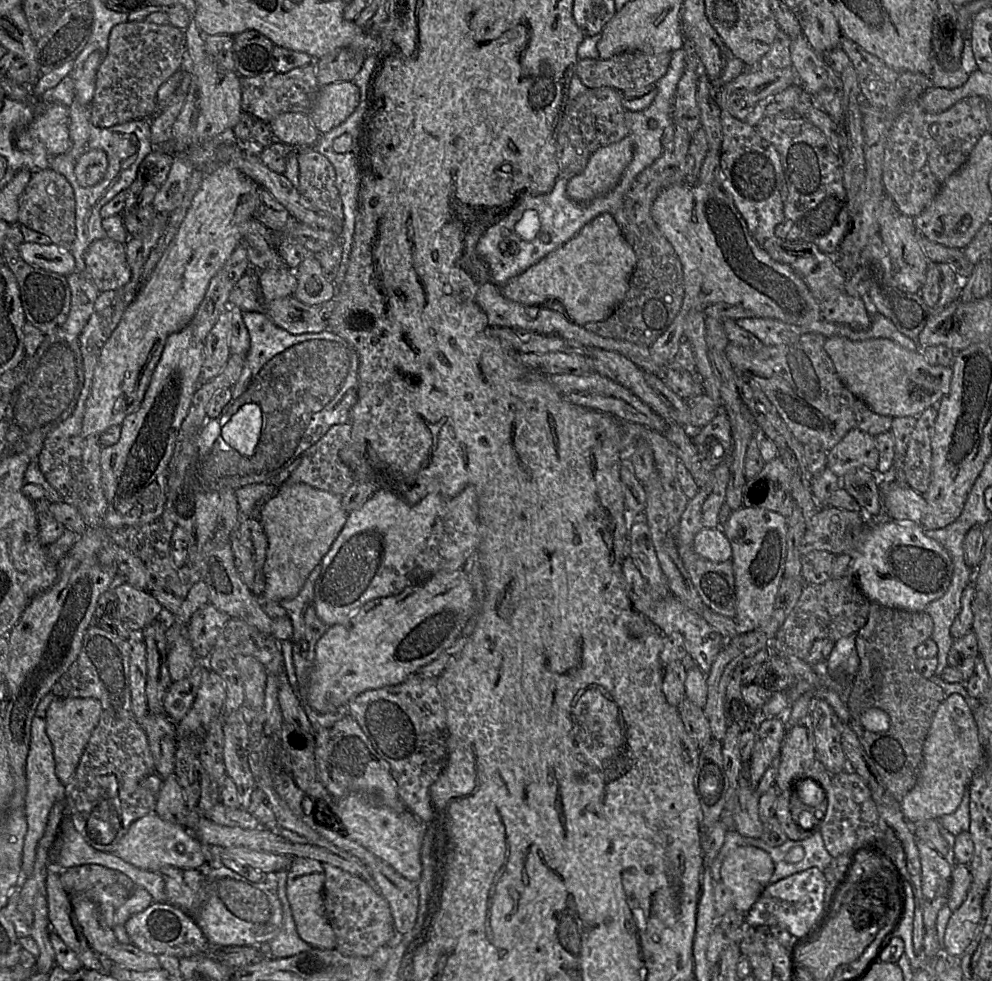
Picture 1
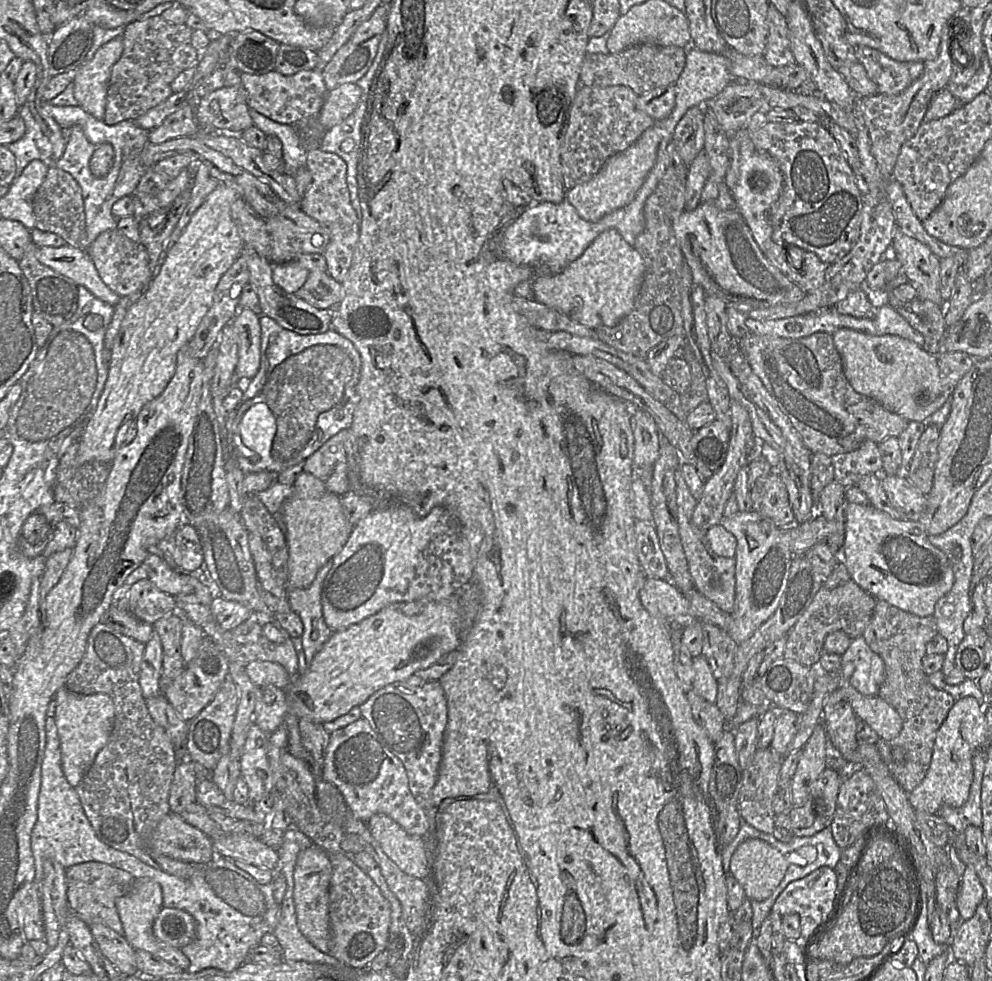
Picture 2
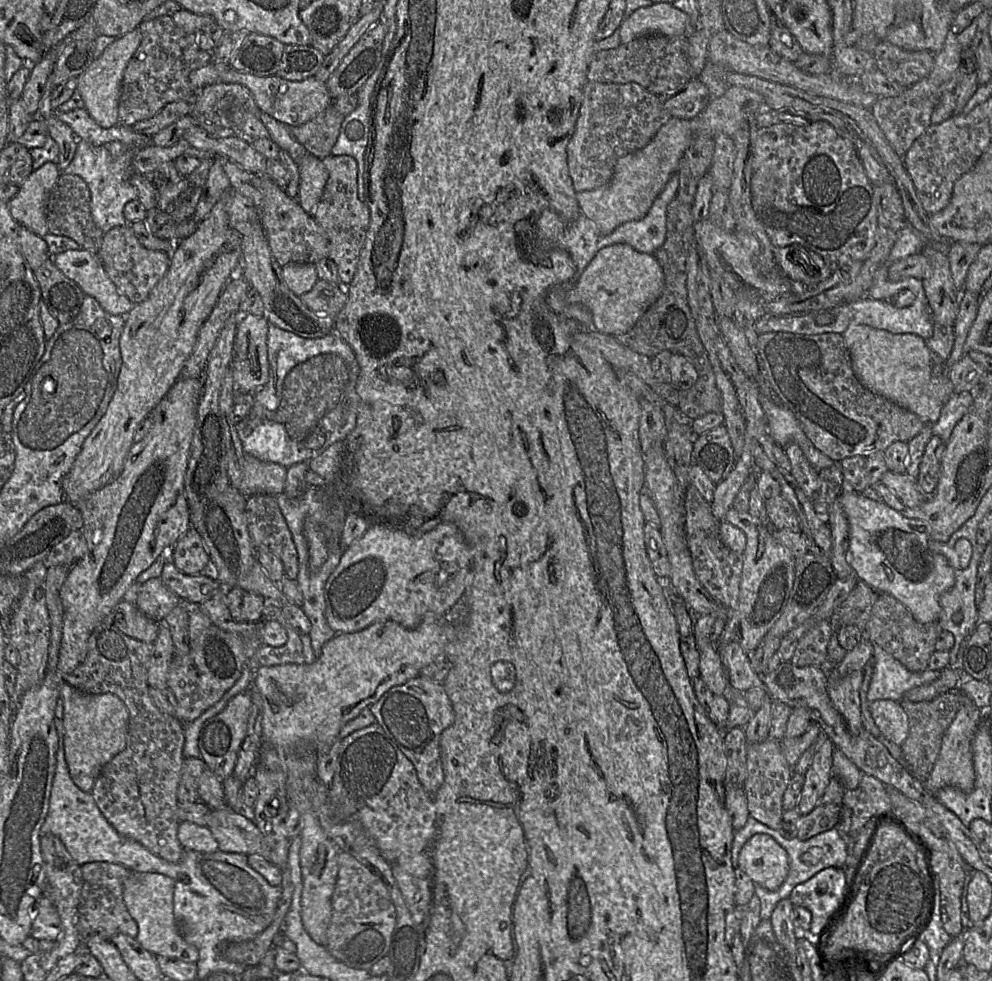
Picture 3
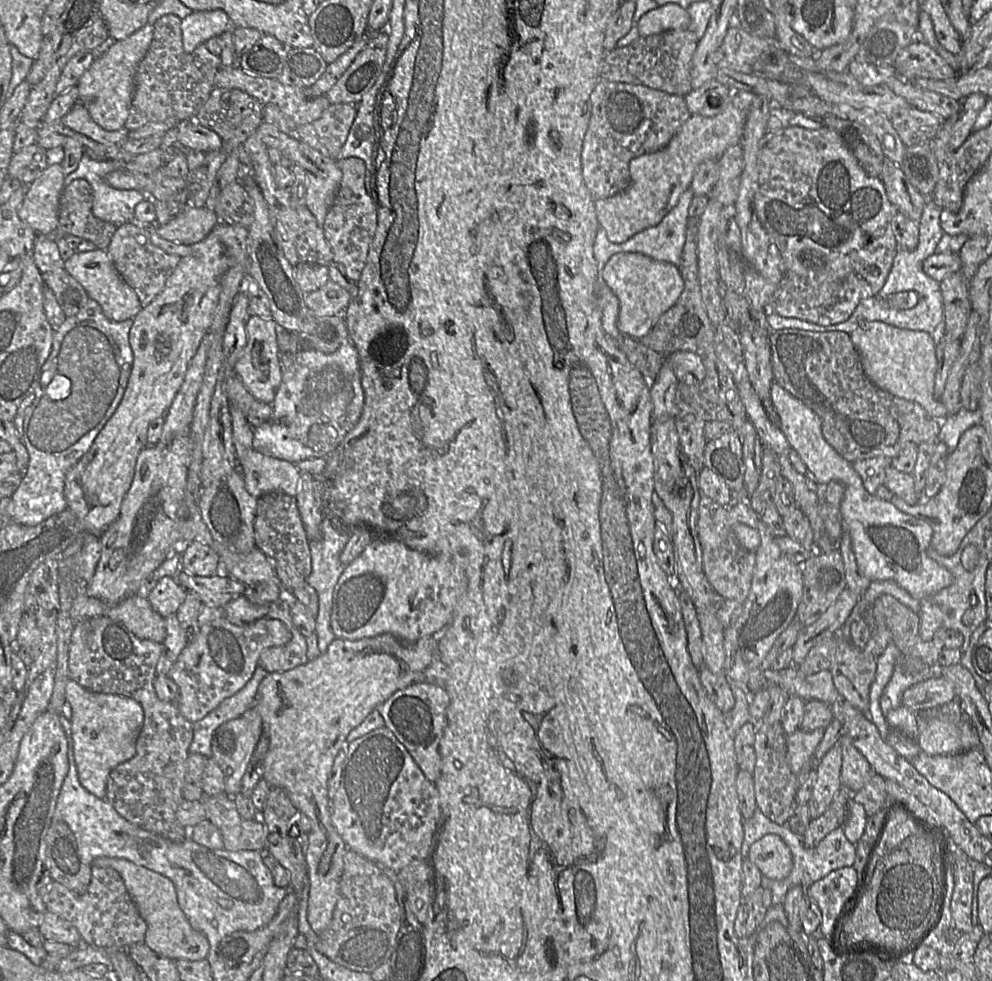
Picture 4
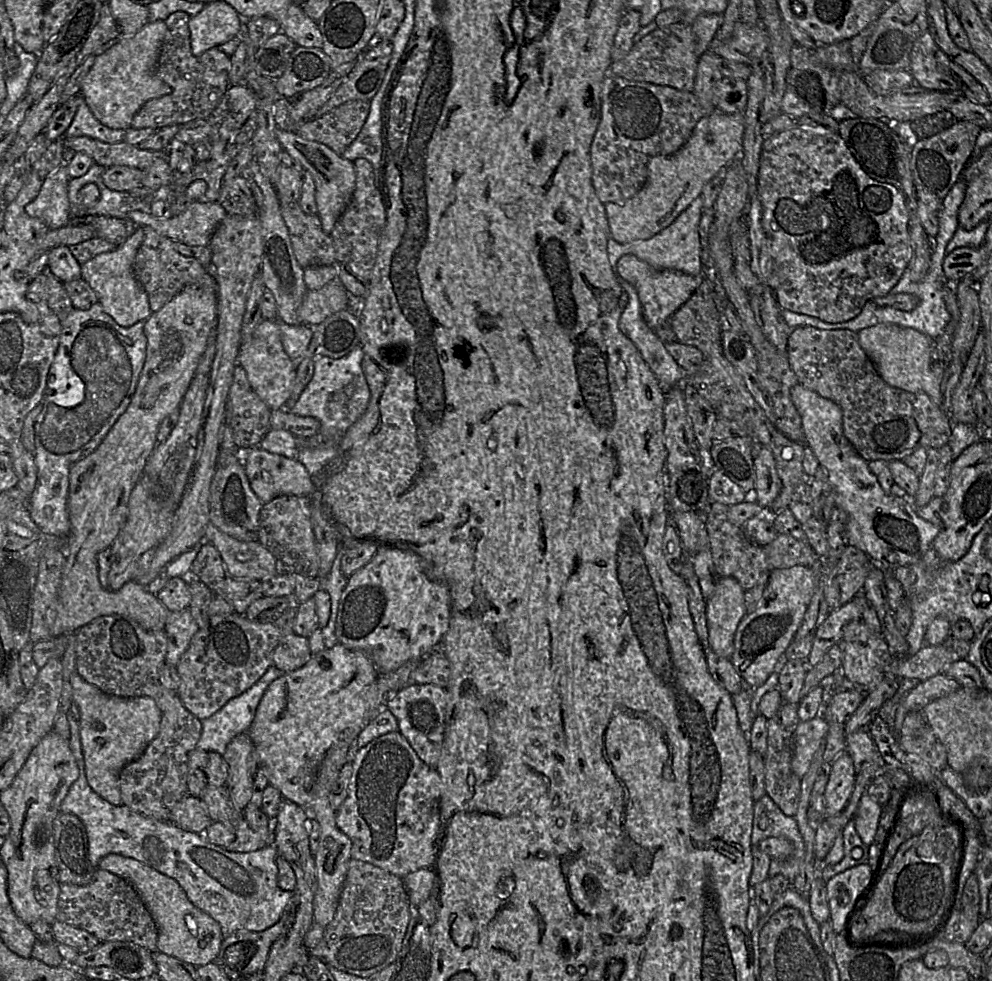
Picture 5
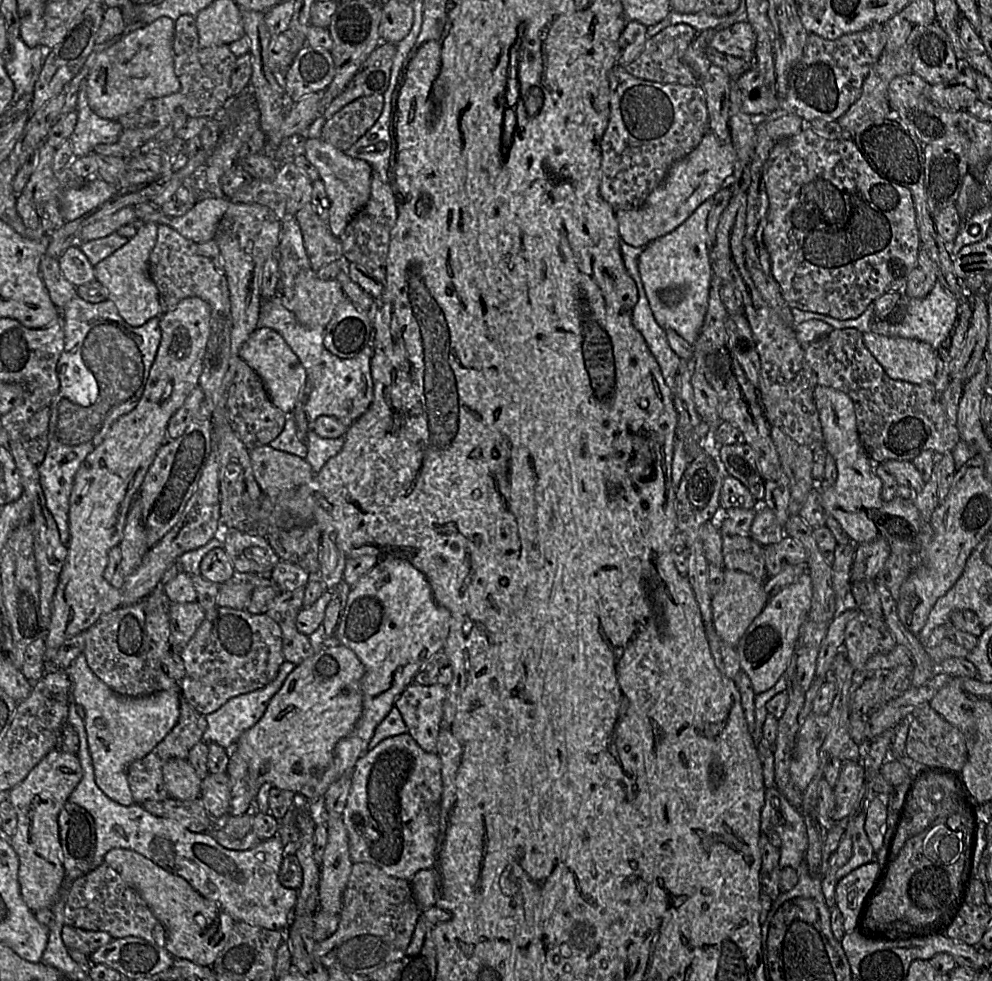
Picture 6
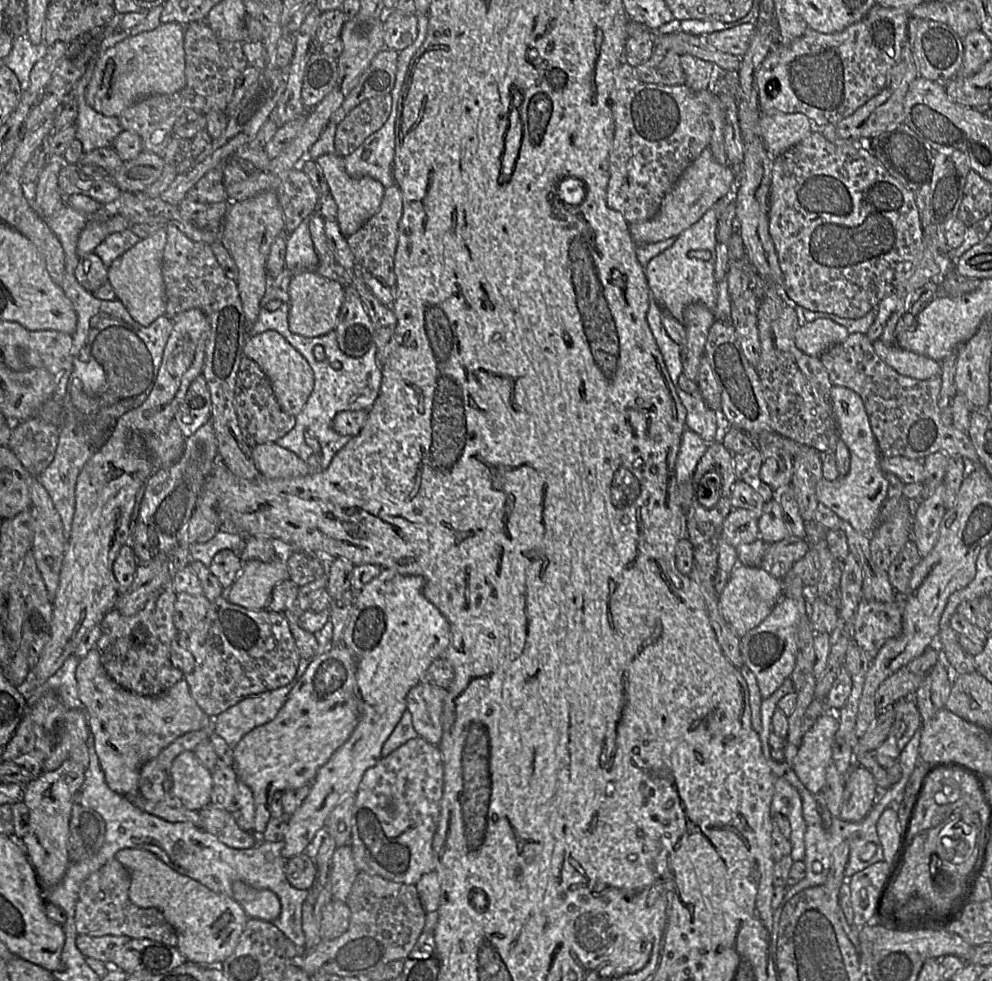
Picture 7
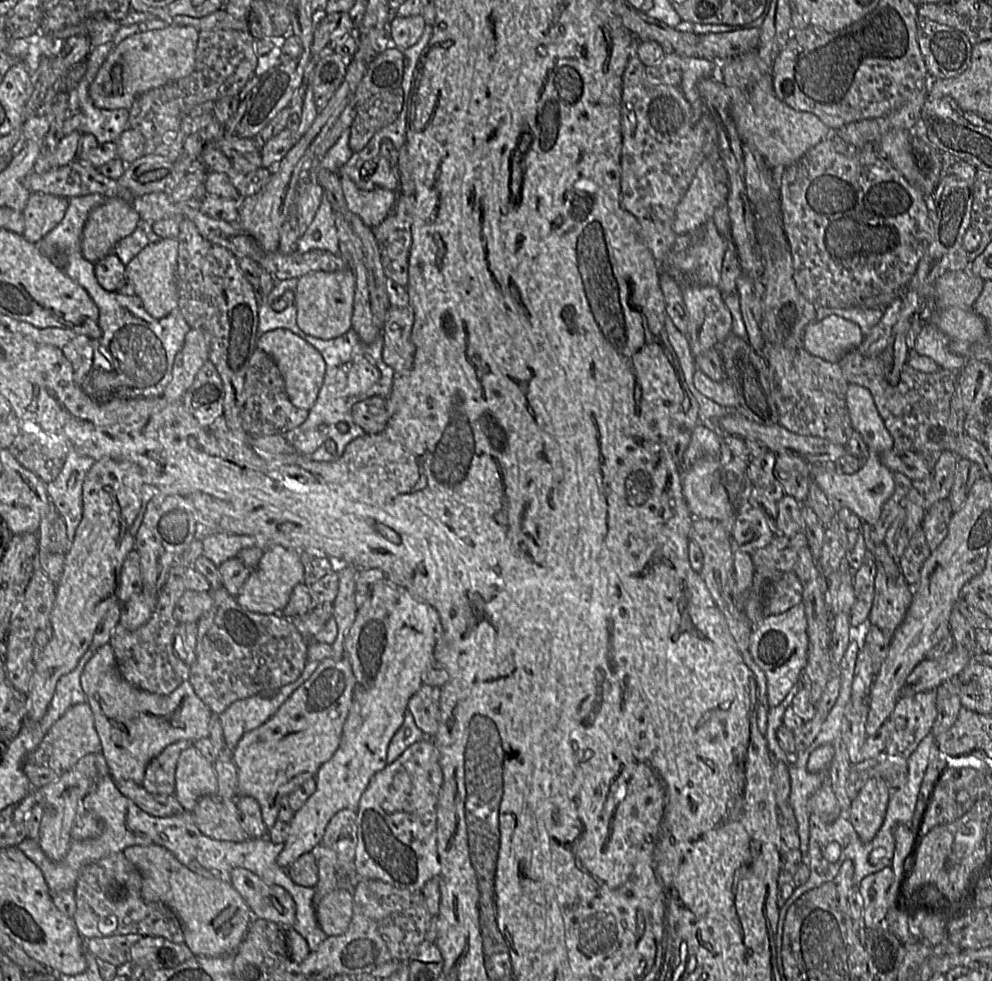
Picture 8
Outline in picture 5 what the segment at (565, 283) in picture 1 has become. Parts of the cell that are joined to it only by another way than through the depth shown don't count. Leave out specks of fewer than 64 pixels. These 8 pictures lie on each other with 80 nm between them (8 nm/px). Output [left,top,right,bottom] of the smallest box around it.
[616,254,704,330]

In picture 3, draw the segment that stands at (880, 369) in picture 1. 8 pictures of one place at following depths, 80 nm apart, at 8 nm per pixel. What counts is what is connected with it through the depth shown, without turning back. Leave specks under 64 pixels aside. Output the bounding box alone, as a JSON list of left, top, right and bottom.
[842,324,955,424]

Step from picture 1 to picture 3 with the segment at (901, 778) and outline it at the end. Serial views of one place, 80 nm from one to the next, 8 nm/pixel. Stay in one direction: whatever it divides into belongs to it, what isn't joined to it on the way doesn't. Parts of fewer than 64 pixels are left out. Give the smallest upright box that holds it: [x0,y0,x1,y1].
[864,594,974,781]

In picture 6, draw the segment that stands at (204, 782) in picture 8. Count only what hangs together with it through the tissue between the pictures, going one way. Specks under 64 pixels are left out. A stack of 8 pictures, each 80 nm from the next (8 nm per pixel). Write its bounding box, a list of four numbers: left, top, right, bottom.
[163,759,202,800]

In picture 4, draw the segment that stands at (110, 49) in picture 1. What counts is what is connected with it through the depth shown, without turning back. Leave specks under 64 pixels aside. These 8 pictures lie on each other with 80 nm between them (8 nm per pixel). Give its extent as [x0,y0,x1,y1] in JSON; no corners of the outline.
[125,14,223,131]

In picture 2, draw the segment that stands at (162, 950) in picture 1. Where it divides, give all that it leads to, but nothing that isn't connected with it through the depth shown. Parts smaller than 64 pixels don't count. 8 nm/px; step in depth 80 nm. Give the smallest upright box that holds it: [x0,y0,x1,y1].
[153,907,196,948]

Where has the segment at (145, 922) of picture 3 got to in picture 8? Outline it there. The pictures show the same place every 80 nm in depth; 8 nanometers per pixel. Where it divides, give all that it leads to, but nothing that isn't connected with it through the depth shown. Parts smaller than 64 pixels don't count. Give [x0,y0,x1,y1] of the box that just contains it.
[123,845,255,957]

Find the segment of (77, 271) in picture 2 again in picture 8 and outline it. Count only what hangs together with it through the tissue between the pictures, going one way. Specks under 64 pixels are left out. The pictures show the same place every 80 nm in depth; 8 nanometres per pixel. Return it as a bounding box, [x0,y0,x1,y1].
[126,238,178,319]

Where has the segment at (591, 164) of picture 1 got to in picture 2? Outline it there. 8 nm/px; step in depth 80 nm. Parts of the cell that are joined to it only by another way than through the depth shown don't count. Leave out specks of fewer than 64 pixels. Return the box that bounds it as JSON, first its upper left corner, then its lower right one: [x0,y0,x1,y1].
[566,126,672,222]

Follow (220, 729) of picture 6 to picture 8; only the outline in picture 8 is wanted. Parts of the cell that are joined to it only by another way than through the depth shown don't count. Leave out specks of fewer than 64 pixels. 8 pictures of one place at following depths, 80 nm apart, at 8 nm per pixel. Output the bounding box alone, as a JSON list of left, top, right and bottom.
[218,659,319,751]

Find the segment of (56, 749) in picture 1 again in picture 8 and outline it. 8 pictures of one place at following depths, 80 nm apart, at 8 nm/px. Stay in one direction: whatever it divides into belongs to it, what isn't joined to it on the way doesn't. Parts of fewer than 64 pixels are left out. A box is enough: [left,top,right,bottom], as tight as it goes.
[81,643,211,784]

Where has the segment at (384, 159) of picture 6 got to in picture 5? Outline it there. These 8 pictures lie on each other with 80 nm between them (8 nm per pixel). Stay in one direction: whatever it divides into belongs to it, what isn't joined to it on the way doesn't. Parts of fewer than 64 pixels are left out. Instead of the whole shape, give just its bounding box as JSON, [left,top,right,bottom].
[341,86,387,174]

